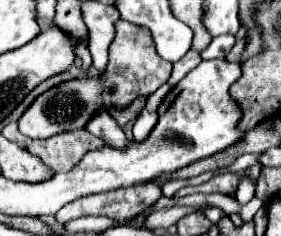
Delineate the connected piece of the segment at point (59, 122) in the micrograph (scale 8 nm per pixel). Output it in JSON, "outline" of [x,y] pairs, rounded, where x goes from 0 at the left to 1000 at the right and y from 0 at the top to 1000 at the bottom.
{"outline":[[[423,85],[409,102],[409,161],[388,195],[388,263],[367,314],[345,331],[302,322],[246,347],[217,347],[181,381],[139,398],[117,441],[68,500],[68,559],[103,585],[181,585],[196,568],[295,551],[352,466],[438,466],[488,407],[530,407],[580,364],[609,314],[609,271],[559,237],[537,144],[523,119]]]}

